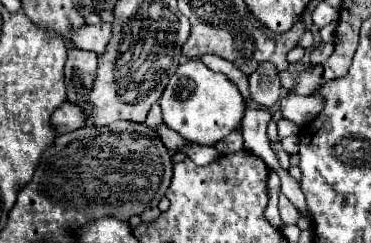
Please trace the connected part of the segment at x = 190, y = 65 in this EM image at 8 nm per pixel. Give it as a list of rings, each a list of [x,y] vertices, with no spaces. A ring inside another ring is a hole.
[[[199,58],[189,60],[177,68],[163,96],[159,98],[159,104],[167,126],[171,126],[183,138],[207,146],[213,146],[229,136],[239,126],[247,110],[245,98],[241,96],[235,82],[231,82],[225,74],[213,72]]]

